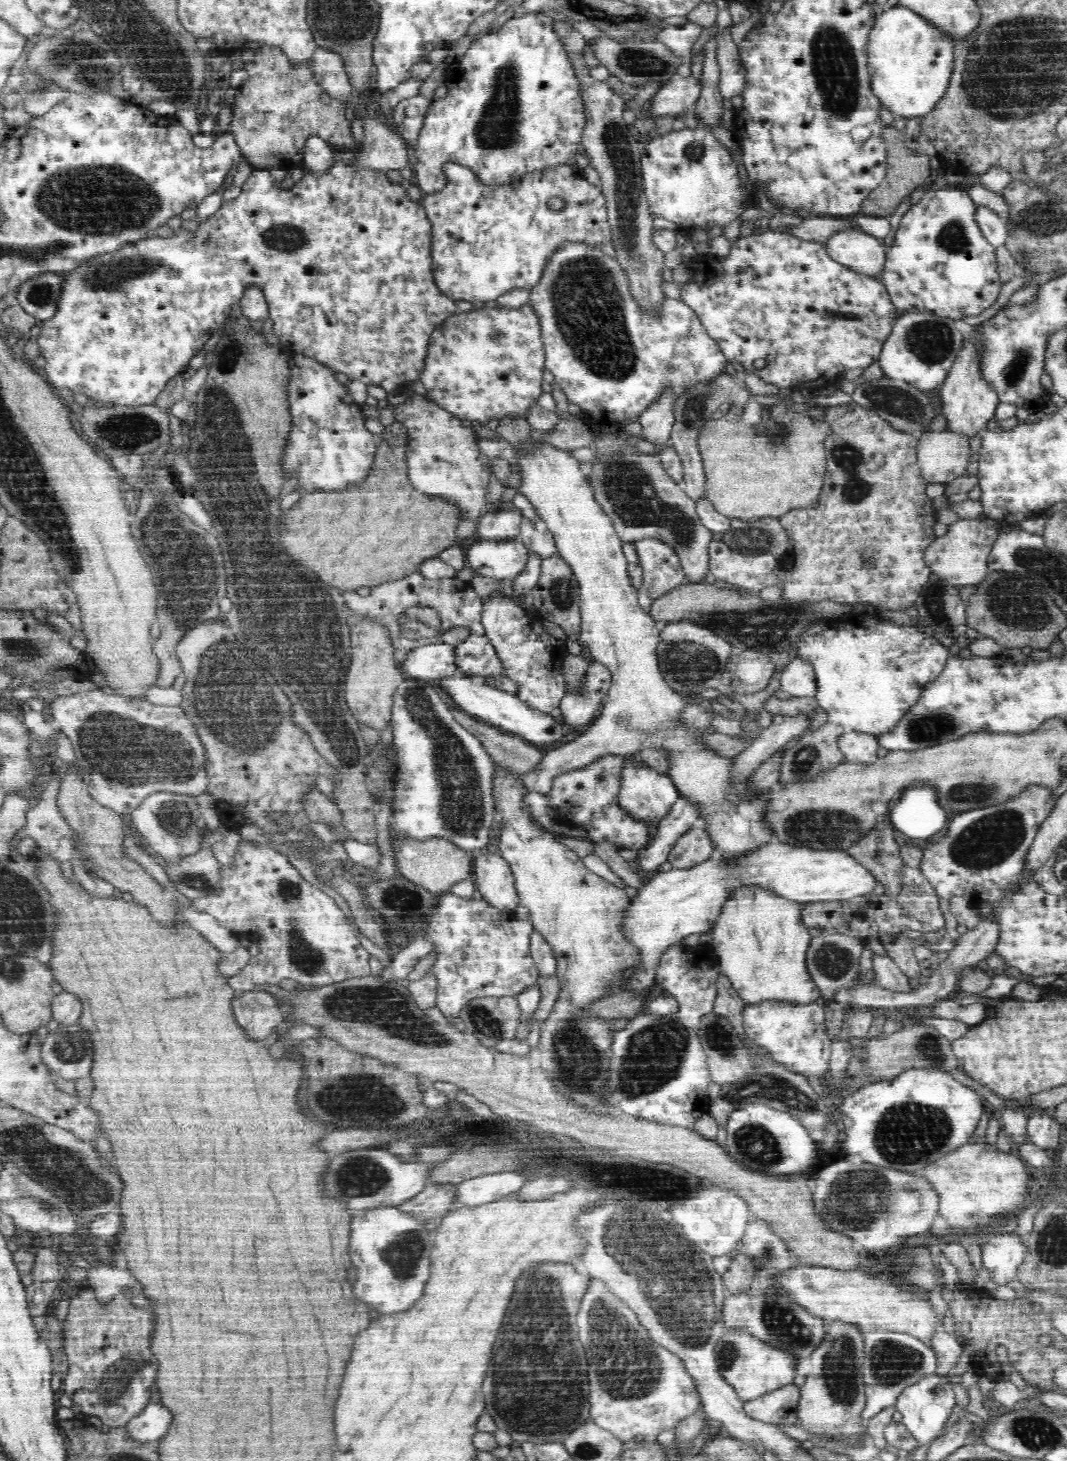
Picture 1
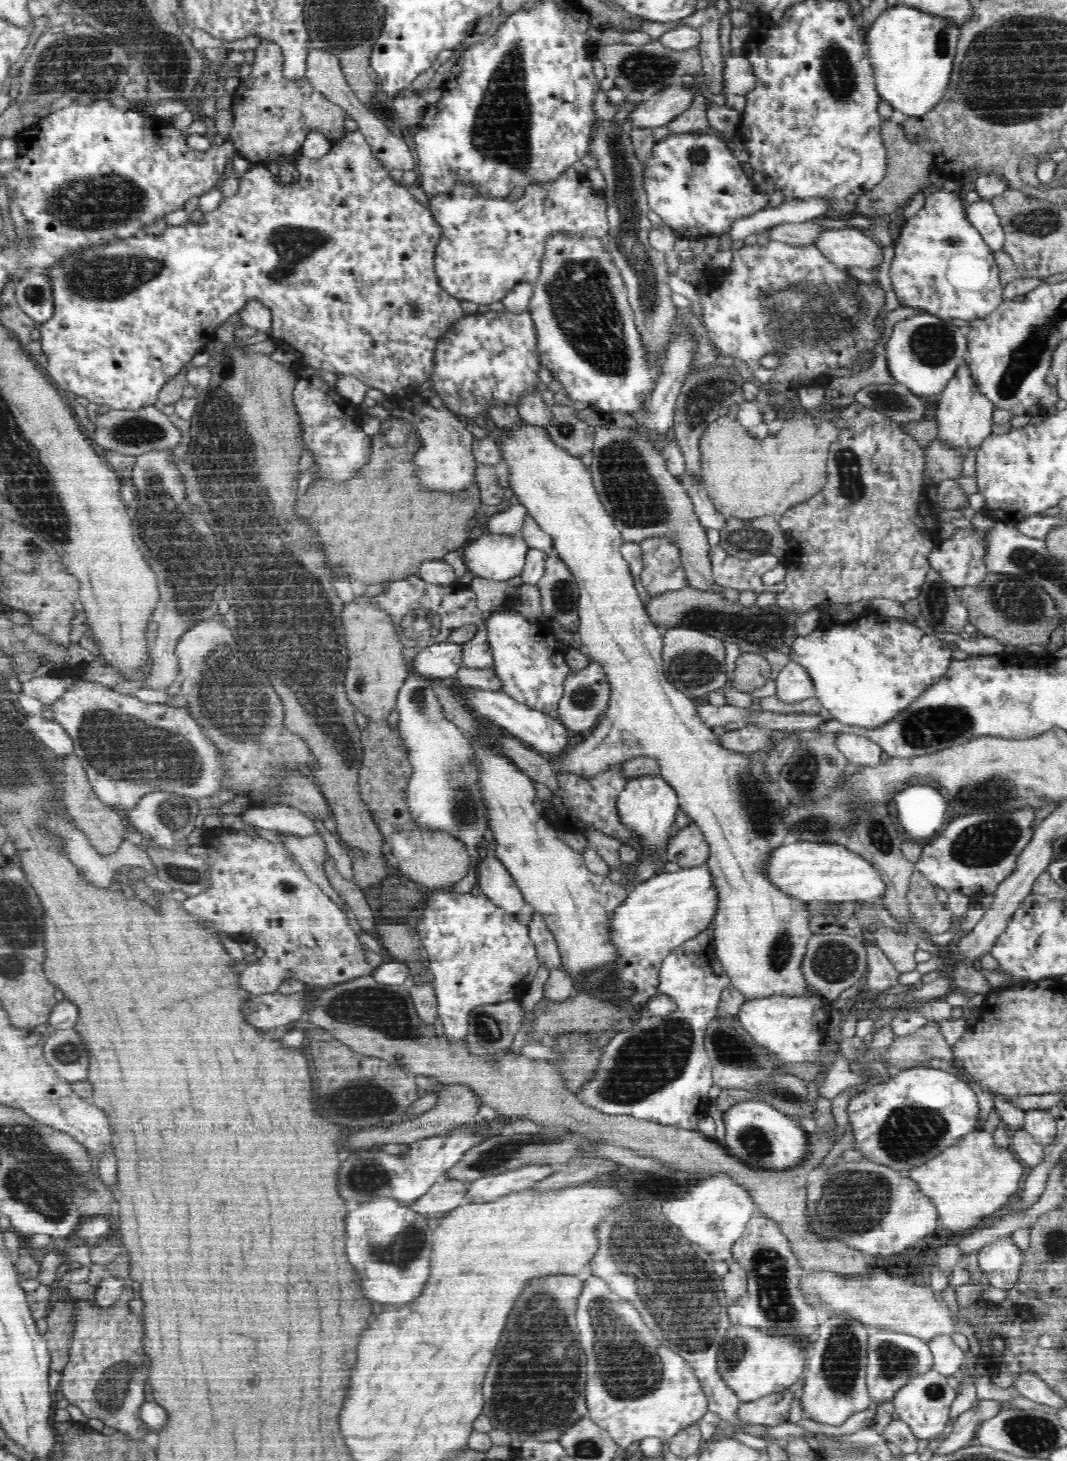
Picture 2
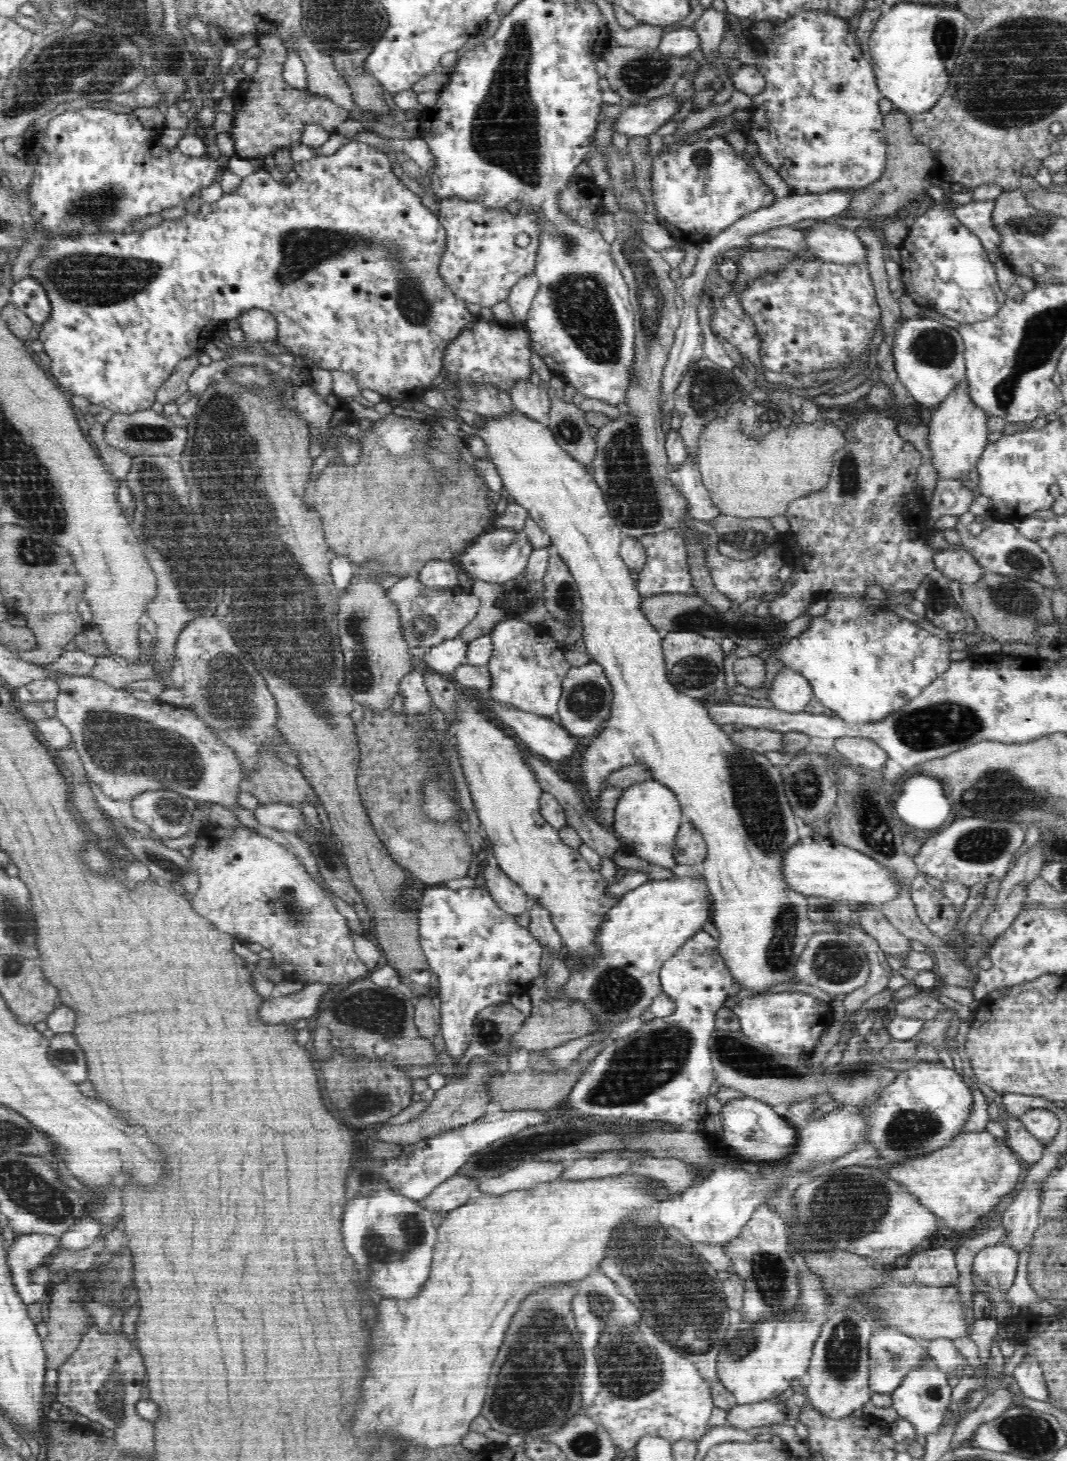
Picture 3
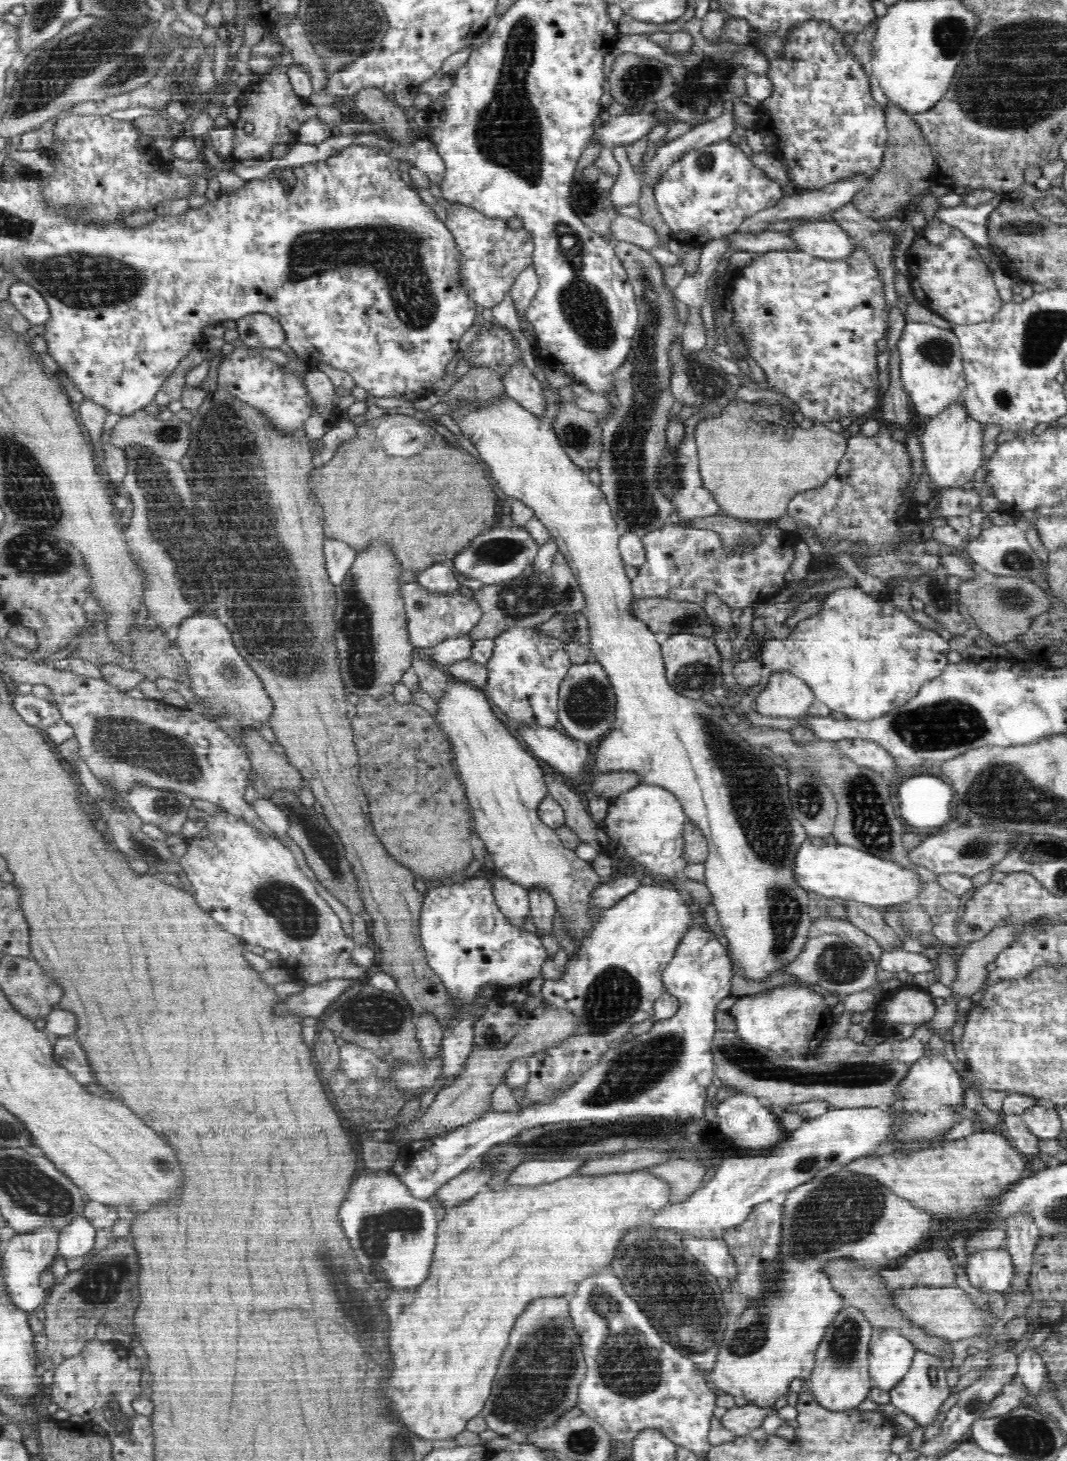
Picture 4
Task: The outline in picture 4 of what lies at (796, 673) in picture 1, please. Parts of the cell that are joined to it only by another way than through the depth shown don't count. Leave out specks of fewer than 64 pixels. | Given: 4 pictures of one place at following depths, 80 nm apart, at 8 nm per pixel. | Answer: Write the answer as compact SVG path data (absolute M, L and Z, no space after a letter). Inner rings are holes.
M773 671L753 708L764 717L802 717L808 714L815 699L810 686L794 673Z

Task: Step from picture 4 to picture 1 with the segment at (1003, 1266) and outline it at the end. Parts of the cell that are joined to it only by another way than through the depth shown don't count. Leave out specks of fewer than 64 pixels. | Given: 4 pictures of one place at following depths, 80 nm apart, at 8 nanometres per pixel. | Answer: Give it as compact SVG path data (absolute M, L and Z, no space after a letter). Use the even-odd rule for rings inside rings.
M996 1233L982 1246L982 1265L992 1274L992 1280L1000 1285L1016 1279L1028 1248L1016 1233Z

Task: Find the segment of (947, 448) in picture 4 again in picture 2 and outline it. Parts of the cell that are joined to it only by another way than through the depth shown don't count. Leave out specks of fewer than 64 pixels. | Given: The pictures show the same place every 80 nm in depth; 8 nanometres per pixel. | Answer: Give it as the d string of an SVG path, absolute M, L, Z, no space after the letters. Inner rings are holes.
M964 361L955 376L946 384L940 402L936 406L935 419L938 433L935 439L949 440L949 444L957 444L957 452L961 452L961 456L966 456L972 450L977 451L983 440L990 436L994 409L993 404L978 392L978 387L970 377L968 361Z

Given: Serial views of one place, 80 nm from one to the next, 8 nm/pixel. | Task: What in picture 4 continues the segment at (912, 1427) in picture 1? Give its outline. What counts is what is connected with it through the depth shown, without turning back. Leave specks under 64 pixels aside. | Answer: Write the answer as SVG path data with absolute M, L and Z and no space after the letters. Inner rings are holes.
M917 1351L904 1378L889 1393L891 1403L898 1410L912 1417L918 1423L918 1426L934 1424L938 1417L940 1406L942 1406L944 1400L951 1393L951 1387L946 1383L946 1371L945 1366L942 1364L942 1359L922 1351ZM932 1380L936 1380L936 1382L932 1384Z

